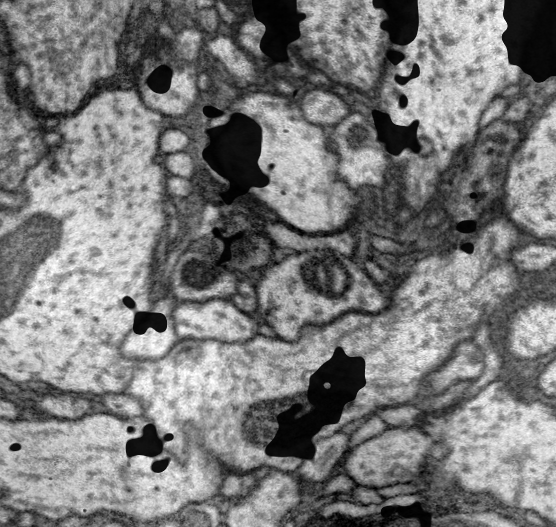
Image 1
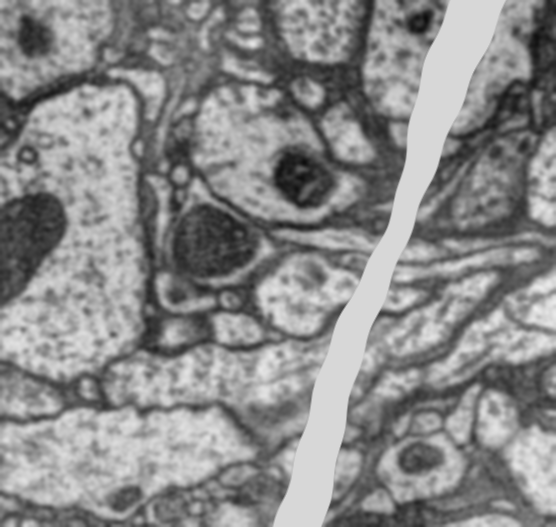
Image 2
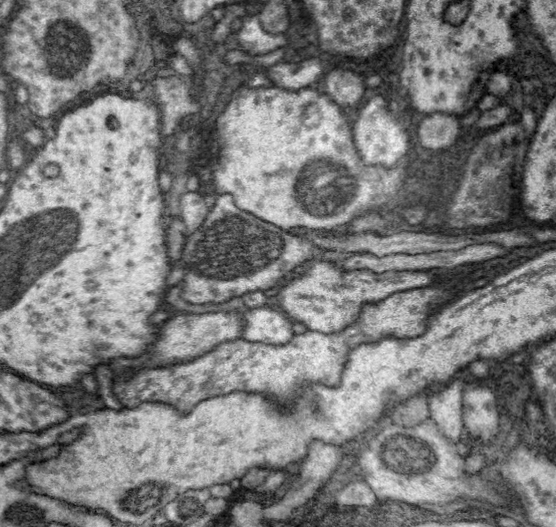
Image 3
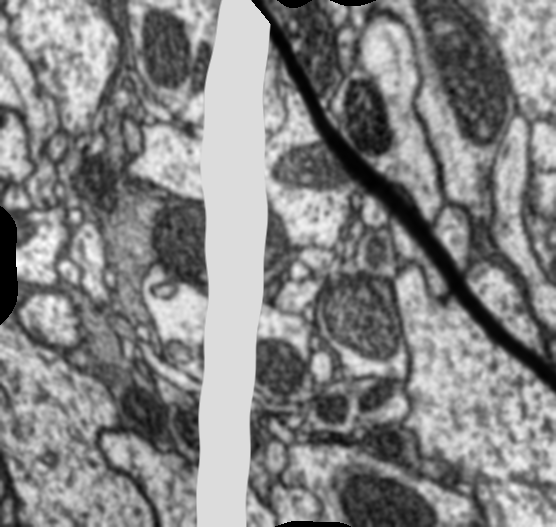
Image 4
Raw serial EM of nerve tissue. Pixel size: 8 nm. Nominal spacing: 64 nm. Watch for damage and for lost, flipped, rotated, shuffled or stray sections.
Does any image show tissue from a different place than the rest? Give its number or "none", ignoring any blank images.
4

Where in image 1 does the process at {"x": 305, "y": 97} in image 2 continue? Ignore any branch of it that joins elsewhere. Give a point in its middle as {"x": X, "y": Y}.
{"x": 322, "y": 109}

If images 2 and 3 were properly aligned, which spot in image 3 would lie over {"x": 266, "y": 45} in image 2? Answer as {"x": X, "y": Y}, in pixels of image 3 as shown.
{"x": 295, "y": 46}

